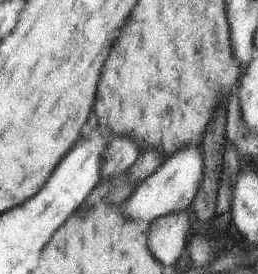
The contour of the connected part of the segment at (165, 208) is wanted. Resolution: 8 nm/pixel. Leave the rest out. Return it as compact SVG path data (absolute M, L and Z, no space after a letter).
M187 146L183 150L179 150L177 154L169 156L164 163L159 165L157 172L154 172L146 178L131 196L121 204L121 214L127 218L135 218L135 220L147 220L153 222L157 218L169 216L169 214L179 214L186 211L192 206L193 198L197 194L197 188L201 184L201 176L203 176L203 154L200 146Z

